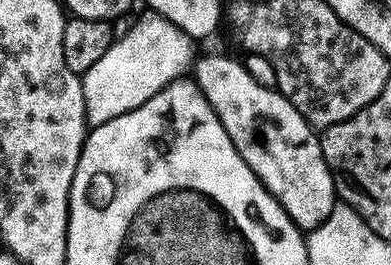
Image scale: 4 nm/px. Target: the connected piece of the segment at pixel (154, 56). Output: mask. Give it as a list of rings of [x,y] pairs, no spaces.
[[[160,17],[148,18],[138,18],[133,28],[114,41],[107,49],[107,53],[103,53],[103,57],[99,57],[99,61],[95,61],[95,65],[91,65],[91,69],[87,69],[81,75],[81,88],[85,98],[85,117],[90,124],[106,123],[115,117],[134,111],[136,107],[143,105],[151,97],[155,97],[155,93],[162,91],[168,83],[182,78],[188,72],[185,71],[188,67],[190,70],[194,66],[194,40],[190,39],[167,19]]]

